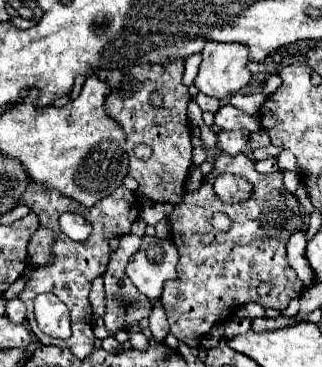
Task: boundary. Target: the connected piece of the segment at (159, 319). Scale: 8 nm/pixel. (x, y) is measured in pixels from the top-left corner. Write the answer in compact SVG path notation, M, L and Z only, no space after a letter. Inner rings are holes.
M160 301L154 303L148 321L150 321L152 337L154 337L156 341L164 341L166 335L168 335L168 319L166 319L166 311L164 311L164 307L162 307Z

